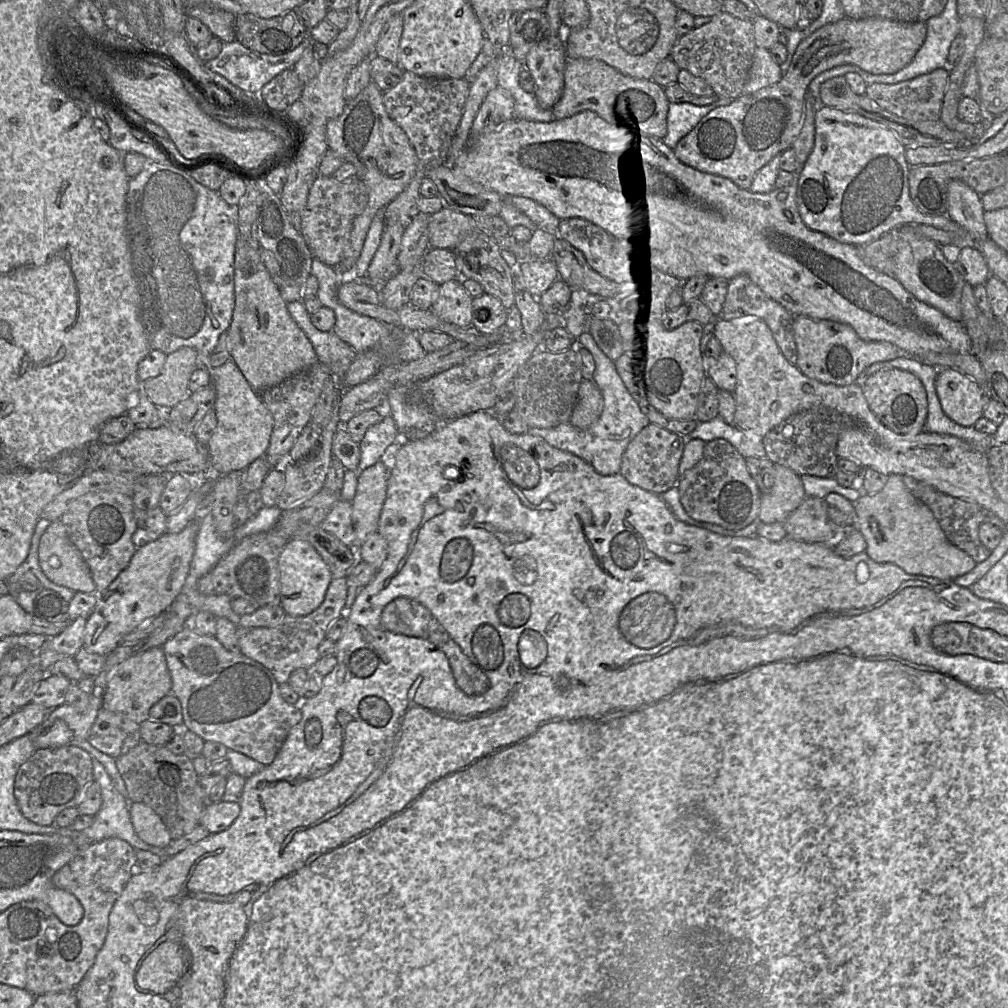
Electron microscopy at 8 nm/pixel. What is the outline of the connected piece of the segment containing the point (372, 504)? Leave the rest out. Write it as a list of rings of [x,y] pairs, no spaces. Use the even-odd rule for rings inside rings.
[[[387,458],[358,473],[356,494],[351,502],[357,548],[369,534],[378,529],[388,479],[389,461]]]

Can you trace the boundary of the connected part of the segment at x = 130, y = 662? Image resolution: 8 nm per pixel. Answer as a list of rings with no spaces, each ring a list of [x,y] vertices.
[[[153,647],[135,654],[111,671],[103,697],[102,708],[115,713],[122,713],[141,722],[148,719],[150,708],[171,692],[172,680],[162,647]]]

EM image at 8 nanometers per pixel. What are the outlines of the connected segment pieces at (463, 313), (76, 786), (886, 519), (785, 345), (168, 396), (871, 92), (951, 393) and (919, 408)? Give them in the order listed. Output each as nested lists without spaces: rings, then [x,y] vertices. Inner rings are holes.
[[[457,277],[441,284],[432,311],[442,320],[459,327],[470,327],[472,319],[472,300],[467,290]]]
[[[73,745],[37,749],[17,771],[14,796],[25,818],[41,826],[50,826],[62,810],[77,807],[92,781],[92,756],[87,751]]]
[[[888,475],[886,484],[879,492],[862,493],[852,503],[855,503],[856,528],[866,541],[865,553],[877,563],[893,563],[908,574],[924,575],[941,581],[952,581],[970,572],[977,564],[966,552],[946,538],[932,511],[907,489],[901,475]]]
[[[738,275],[728,282],[727,294],[720,317],[731,321],[749,315],[757,316],[767,324],[783,356],[792,365],[796,365],[797,347],[793,333],[794,315],[780,303],[767,296],[748,276]]]
[[[181,347],[166,356],[163,368],[156,377],[142,382],[141,389],[159,409],[169,409],[189,395],[188,383],[196,369],[197,351]]]
[[[949,67],[939,68],[911,80],[896,84],[874,83],[868,85],[865,95],[881,109],[910,121],[937,121],[947,88]]]
[[[955,368],[938,370],[935,389],[942,411],[962,426],[973,426],[989,400],[981,385]]]
[[[882,369],[861,382],[869,409],[878,420],[898,434],[917,434],[924,430],[927,416],[927,394],[917,377],[900,369]]]

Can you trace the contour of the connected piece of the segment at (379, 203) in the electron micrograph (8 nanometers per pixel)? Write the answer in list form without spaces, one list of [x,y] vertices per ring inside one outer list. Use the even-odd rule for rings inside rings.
[[[371,81],[355,98],[346,101],[344,110],[340,116],[328,121],[328,123],[326,125],[326,138],[327,138],[327,145],[328,145],[329,149],[331,149],[335,153],[337,153],[343,159],[344,162],[350,162],[355,166],[355,168],[356,168],[355,176],[364,183],[364,185],[366,186],[367,193],[368,193],[368,202],[367,202],[366,208],[360,215],[355,217],[355,219],[353,220],[352,229],[351,229],[349,239],[347,241],[347,244],[346,244],[344,252],[343,252],[342,261],[338,267],[333,267],[333,268],[339,268],[340,272],[343,273],[344,276],[351,276],[351,274],[353,273],[353,271],[355,269],[356,261],[363,248],[363,244],[364,244],[364,241],[365,241],[365,238],[366,238],[366,235],[367,235],[367,232],[368,232],[368,229],[370,227],[373,217],[379,210],[385,208],[398,195],[400,195],[404,191],[404,189],[408,186],[408,184],[414,178],[414,176],[417,172],[417,168],[419,165],[419,159],[417,157],[417,154],[416,154],[414,148],[410,144],[407,135],[403,131],[403,129],[398,124],[396,124],[388,115],[386,108],[384,106],[384,103],[383,103],[383,91],[380,90],[380,88],[375,84],[374,81]]]

